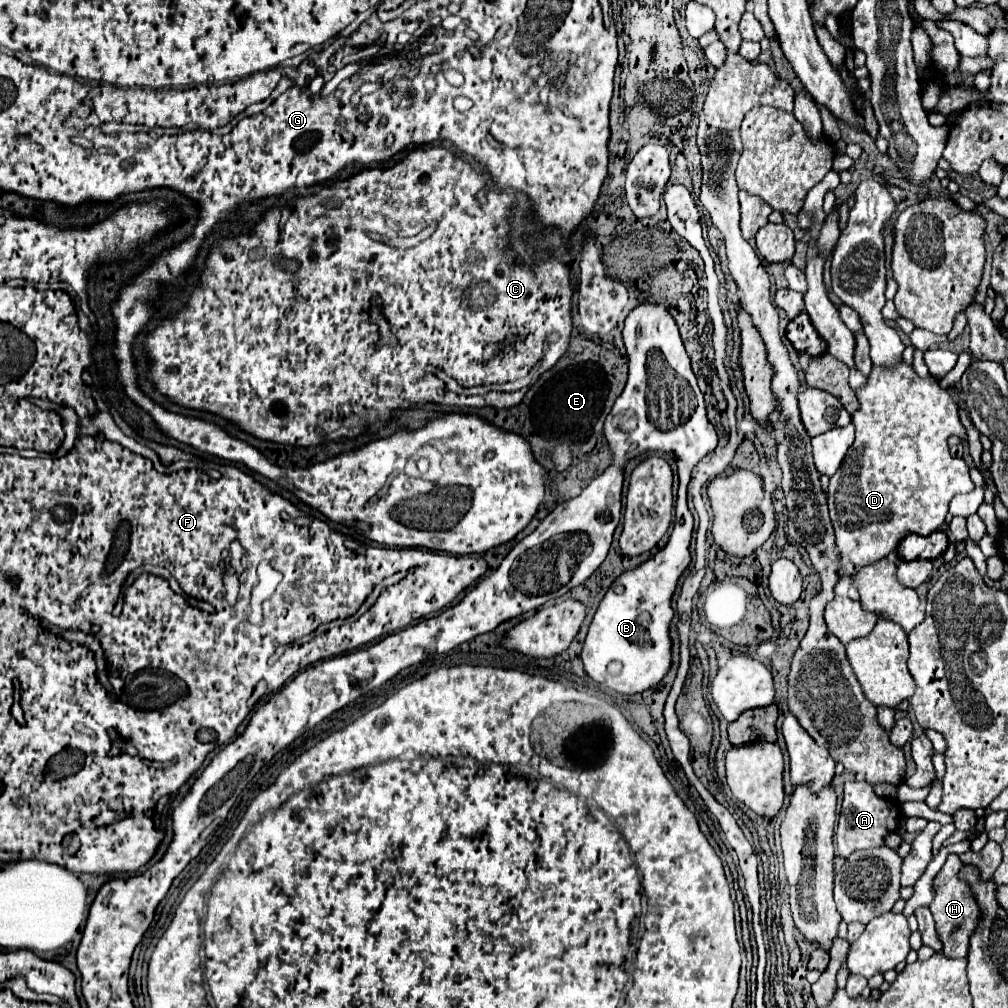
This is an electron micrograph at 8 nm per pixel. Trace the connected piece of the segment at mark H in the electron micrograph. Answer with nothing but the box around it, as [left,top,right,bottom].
[930,854,980,958]

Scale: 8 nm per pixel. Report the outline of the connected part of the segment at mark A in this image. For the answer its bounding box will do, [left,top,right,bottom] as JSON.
[834,782,900,858]

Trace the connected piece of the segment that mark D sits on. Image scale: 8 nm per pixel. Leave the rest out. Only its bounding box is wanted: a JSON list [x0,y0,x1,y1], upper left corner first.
[828,362,984,568]

